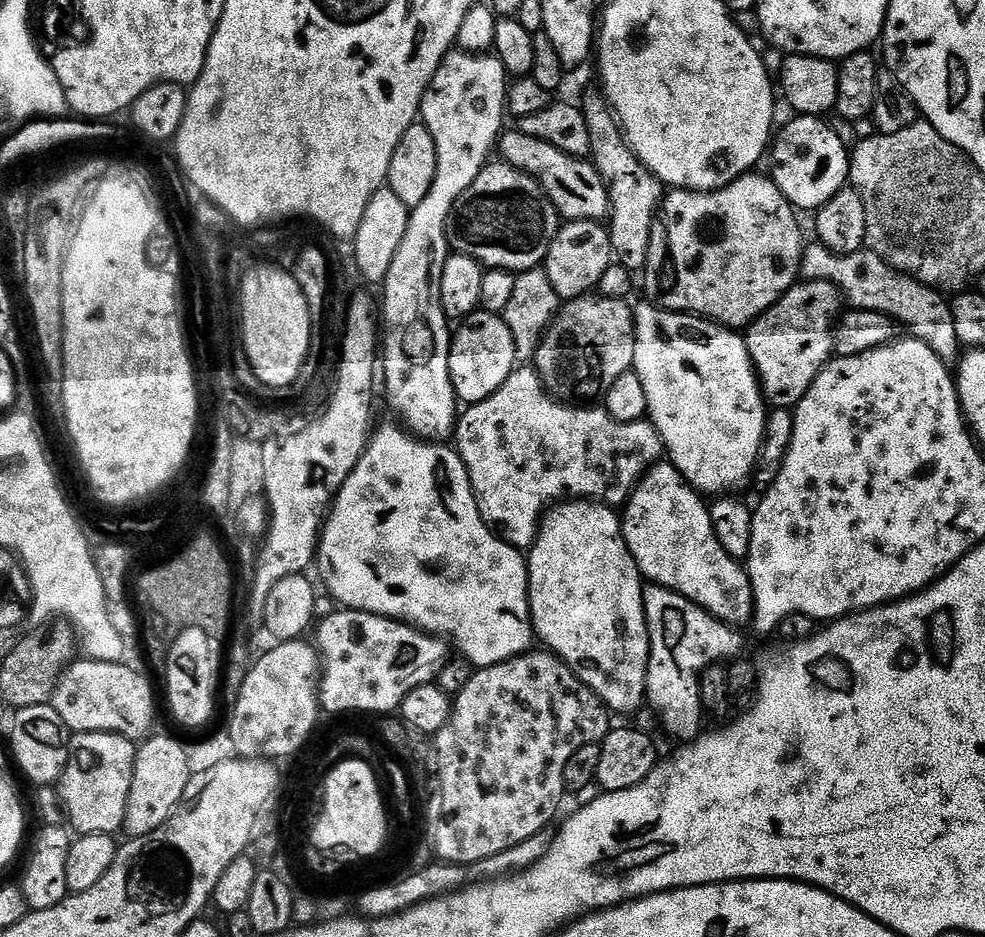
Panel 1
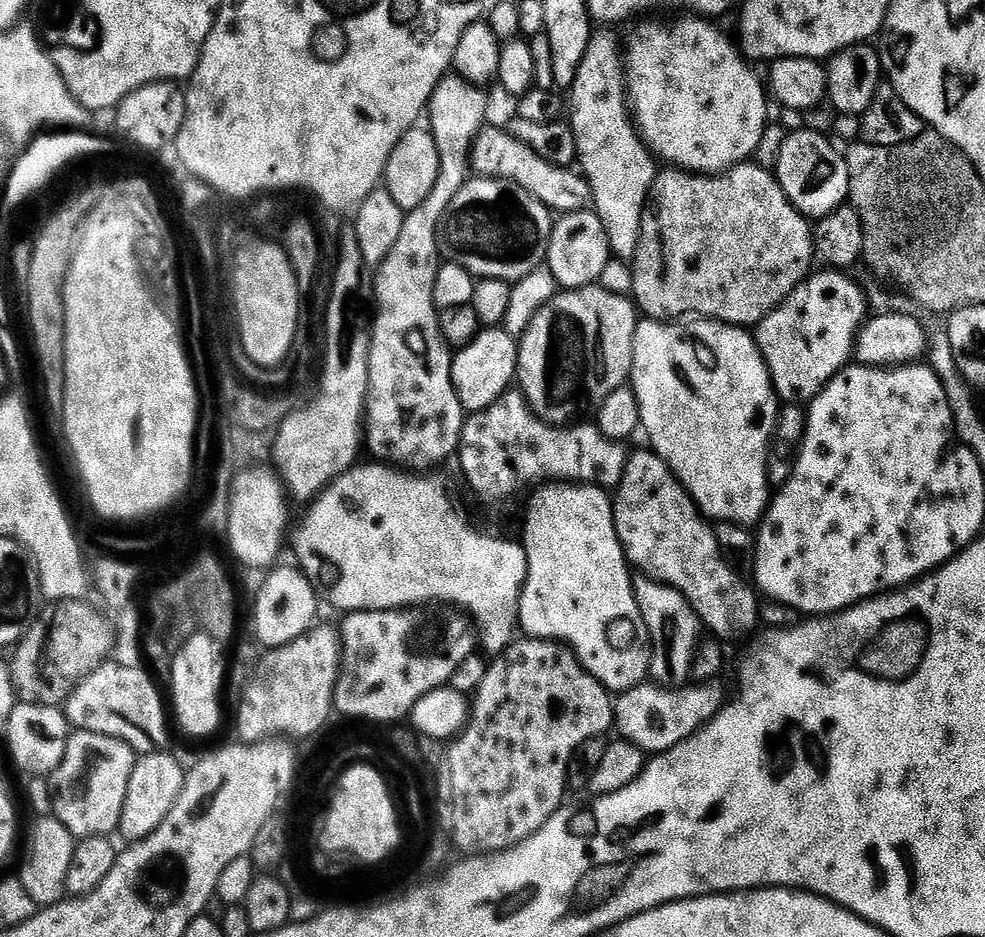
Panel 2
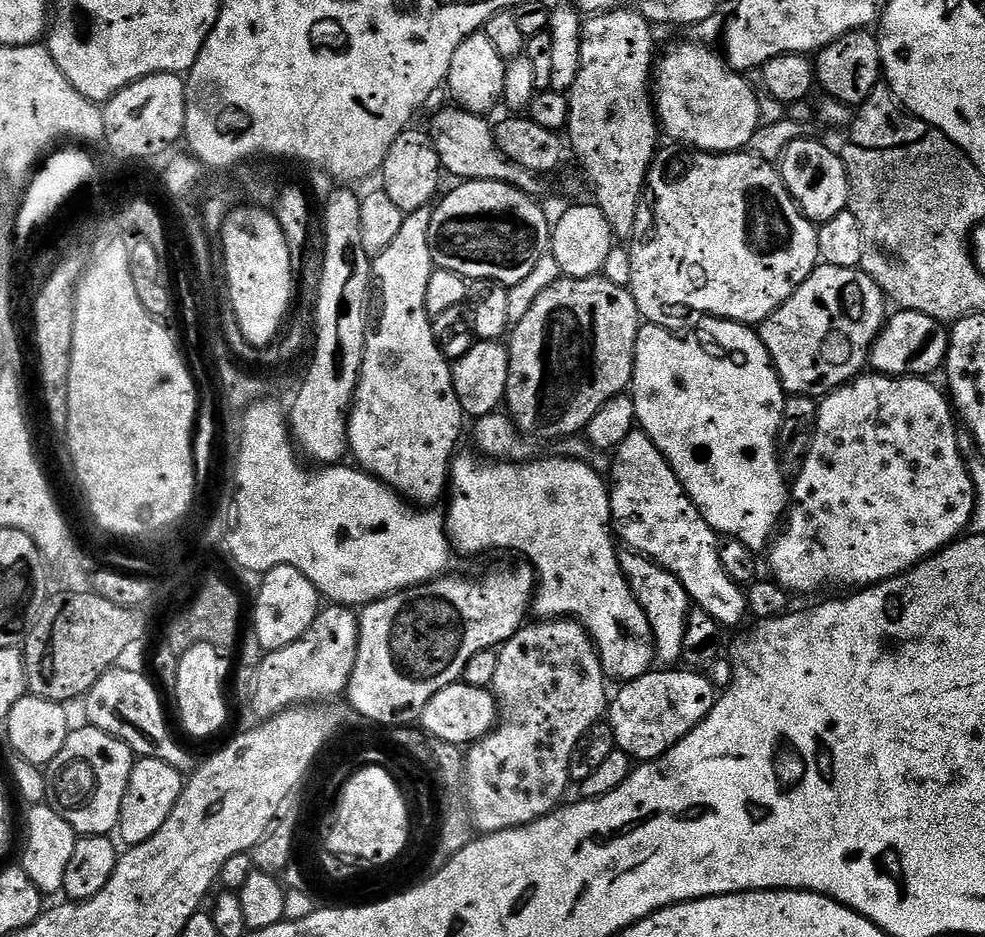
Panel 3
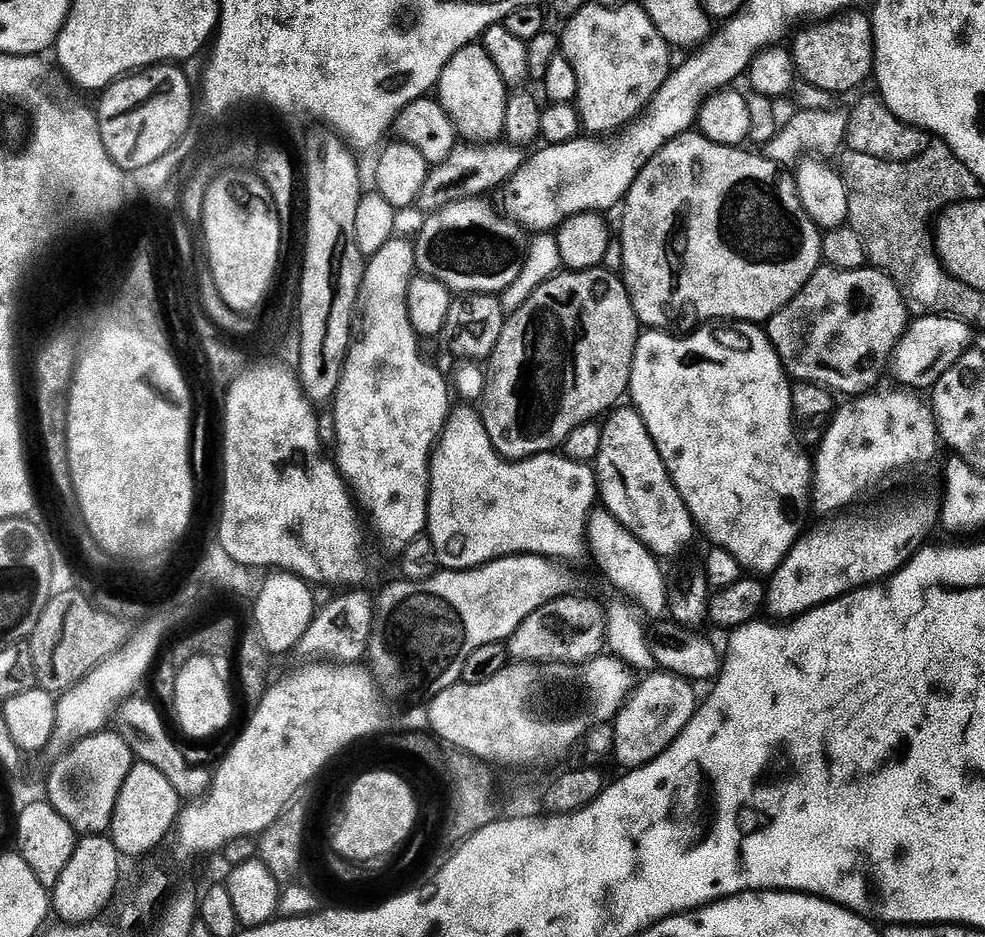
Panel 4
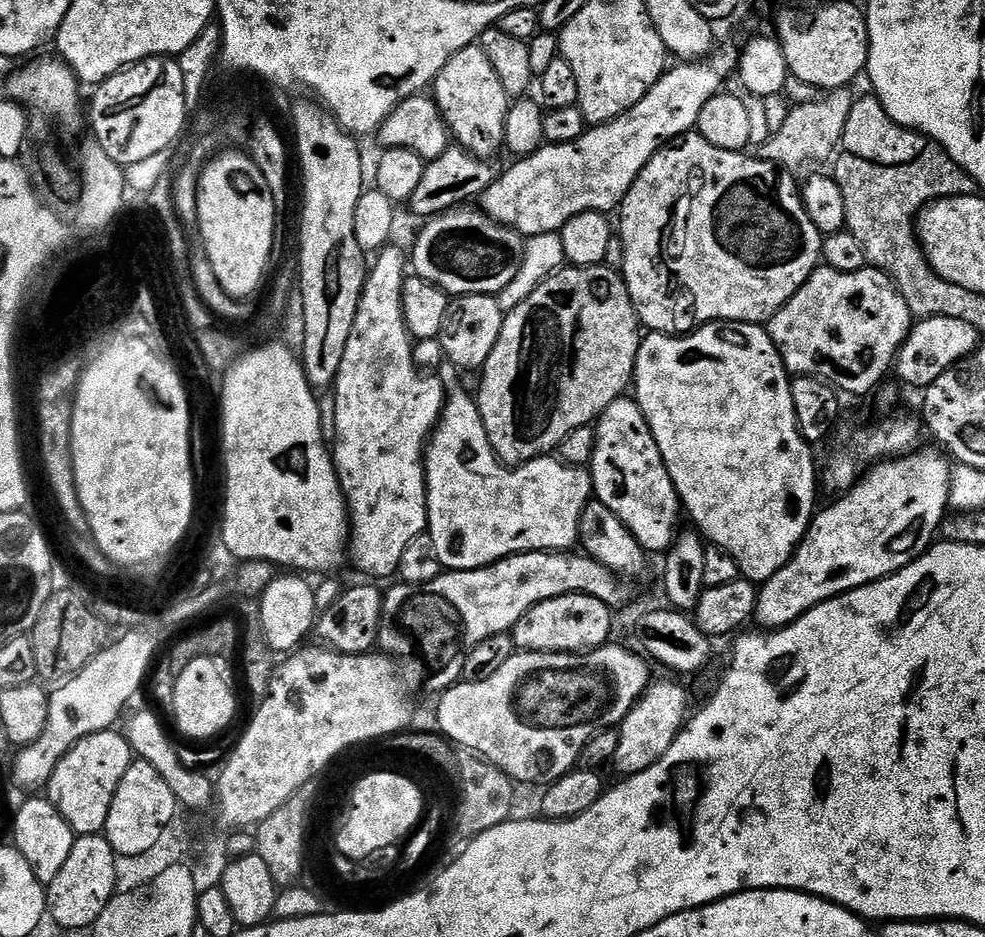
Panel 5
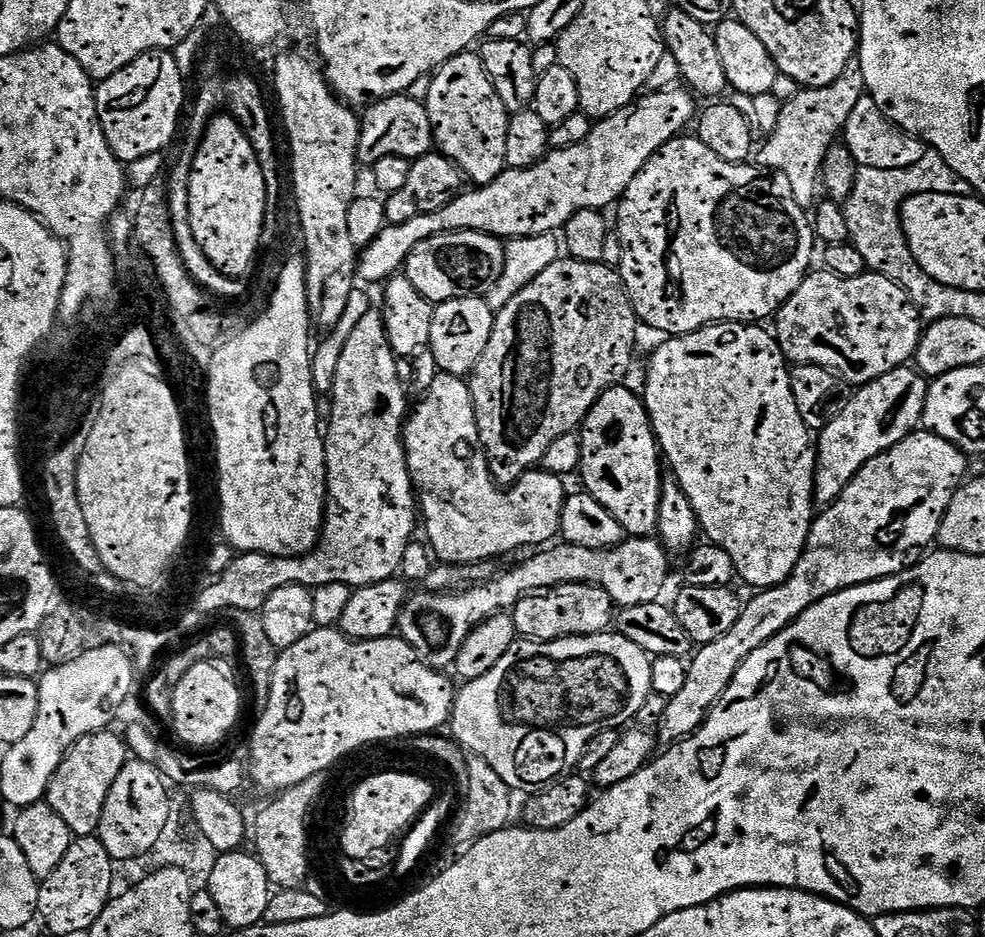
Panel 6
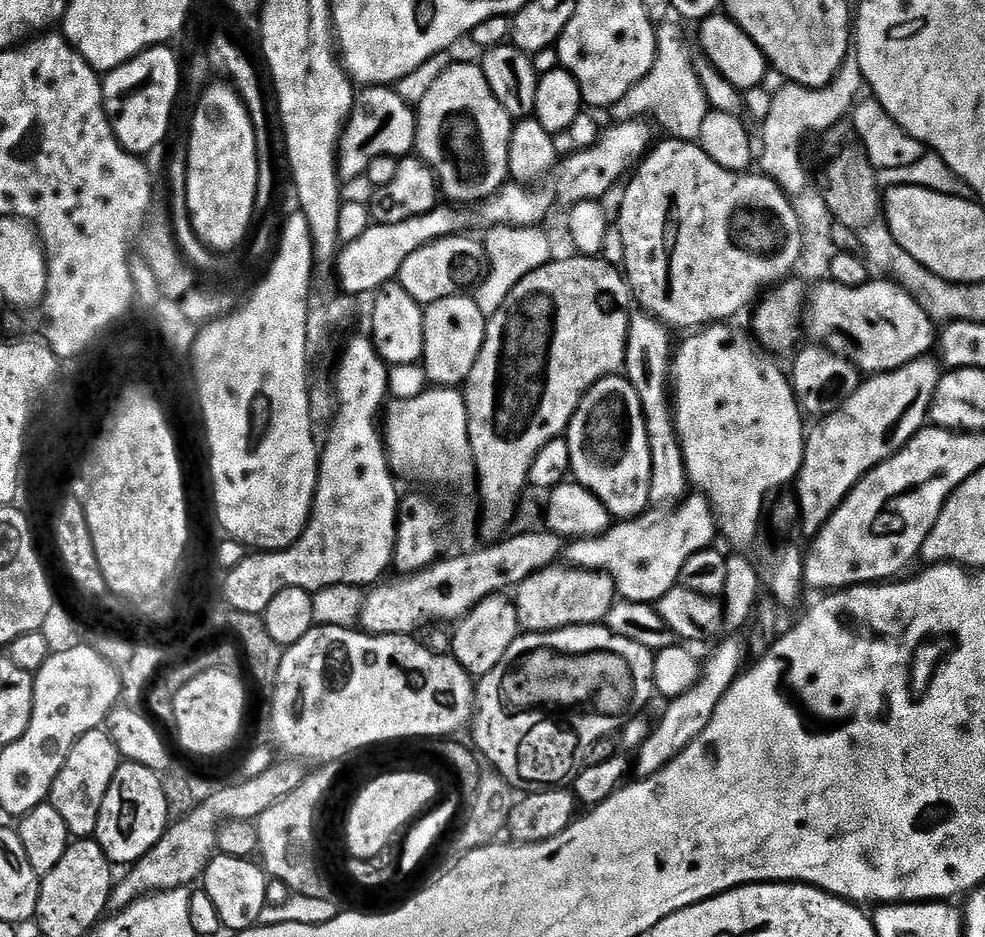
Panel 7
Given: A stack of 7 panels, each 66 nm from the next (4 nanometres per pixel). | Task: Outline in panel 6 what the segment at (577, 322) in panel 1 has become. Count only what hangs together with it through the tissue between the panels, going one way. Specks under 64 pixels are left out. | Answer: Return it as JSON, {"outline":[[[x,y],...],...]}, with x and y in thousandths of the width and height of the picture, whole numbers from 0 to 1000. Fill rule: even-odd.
{"outline":[[[570,275],[558,284],[554,284],[554,288],[550,288],[550,292],[546,292],[533,307],[526,309],[526,314],[522,314],[522,318],[518,318],[518,322],[514,322],[514,327],[510,327],[510,331],[503,334],[503,339],[497,365],[493,365],[493,374],[489,374],[489,382],[485,382],[482,393],[477,398],[477,413],[481,438],[483,439],[483,449],[485,450],[487,477],[490,478],[491,486],[496,490],[495,499],[499,504],[499,510],[509,519],[518,519],[529,512],[535,504],[541,503],[549,494],[553,477],[558,472],[562,472],[564,465],[579,463],[588,458],[589,454],[593,451],[599,433],[616,414],[626,413],[632,407],[629,404],[642,393],[642,379],[646,376],[648,343],[646,333],[642,330],[638,311],[634,308],[631,297],[624,285],[612,280],[600,282],[580,275]],[[576,337],[598,337],[597,350],[573,350],[572,342]]]}

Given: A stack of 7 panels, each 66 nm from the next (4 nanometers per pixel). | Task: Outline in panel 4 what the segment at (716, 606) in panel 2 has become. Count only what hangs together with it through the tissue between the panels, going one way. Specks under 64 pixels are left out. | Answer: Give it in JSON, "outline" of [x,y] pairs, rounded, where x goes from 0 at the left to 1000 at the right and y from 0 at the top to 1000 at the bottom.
{"outline":[[[626,434],[617,446],[619,448],[612,454],[611,480],[607,480],[603,492],[608,533],[612,541],[616,542],[623,553],[627,553],[627,557],[631,557],[636,566],[640,566],[640,570],[651,576],[665,593],[690,593],[702,583],[703,575],[709,572],[707,558],[703,556],[696,536],[692,536],[692,527],[688,527],[676,502],[676,493],[672,493],[668,485],[668,476],[664,476],[664,467],[660,467],[660,459],[656,459],[656,450],[652,450],[645,434],[634,434]]]}

